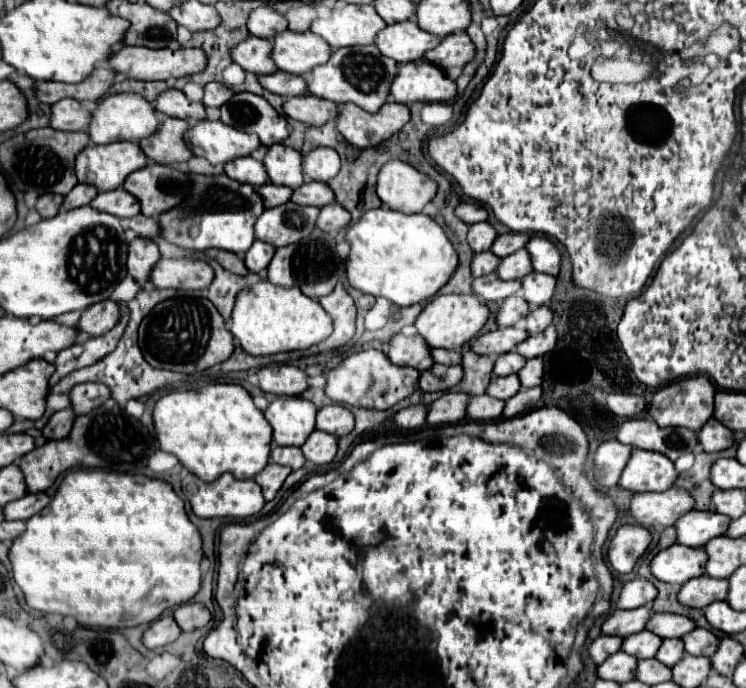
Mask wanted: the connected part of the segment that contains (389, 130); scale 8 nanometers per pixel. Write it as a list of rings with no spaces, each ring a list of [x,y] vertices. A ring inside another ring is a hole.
[[[387,101],[377,113],[367,113],[361,107],[347,103],[339,109],[337,131],[357,147],[371,147],[387,141],[411,119],[407,105]]]

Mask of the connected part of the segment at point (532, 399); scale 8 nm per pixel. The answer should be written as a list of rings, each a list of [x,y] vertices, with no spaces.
[[[541,387],[521,389],[517,395],[513,395],[511,399],[507,399],[503,417],[515,417],[515,415],[525,413],[527,409],[531,409],[531,407],[537,405],[537,401],[541,399],[541,395],[543,395],[543,389]]]

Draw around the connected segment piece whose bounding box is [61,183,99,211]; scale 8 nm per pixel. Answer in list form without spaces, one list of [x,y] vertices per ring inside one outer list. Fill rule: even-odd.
[[[79,183],[79,185],[75,185],[71,191],[69,191],[69,195],[65,197],[65,201],[63,201],[63,209],[75,209],[75,207],[83,207],[83,205],[89,205],[95,197],[97,197],[97,189],[93,187],[93,185],[85,185],[85,183]]]

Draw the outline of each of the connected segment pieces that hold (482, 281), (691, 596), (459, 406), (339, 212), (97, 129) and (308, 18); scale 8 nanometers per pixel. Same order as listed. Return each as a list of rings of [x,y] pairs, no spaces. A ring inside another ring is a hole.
[[[489,273],[473,281],[473,291],[481,301],[501,301],[519,293],[521,281],[503,281],[497,273]]]
[[[709,575],[687,581],[679,591],[679,601],[693,609],[705,609],[723,599],[727,599],[727,579],[713,579]]]
[[[463,391],[445,393],[435,403],[431,403],[427,423],[431,423],[431,425],[453,425],[453,423],[463,421],[467,417],[467,397],[469,395]]]
[[[331,203],[321,209],[317,227],[325,233],[337,233],[337,231],[345,229],[349,225],[349,221],[351,221],[351,213],[347,209],[343,209],[339,203]]]
[[[119,93],[99,101],[99,107],[93,113],[87,133],[93,143],[103,143],[103,145],[115,141],[139,141],[145,139],[147,135],[153,135],[159,129],[159,123],[161,121],[157,119],[155,107],[145,97],[141,97],[139,93]]]
[[[301,7],[301,9],[293,9],[287,15],[289,21],[289,29],[293,31],[307,31],[313,23],[313,19],[317,17],[317,11],[313,7]]]

